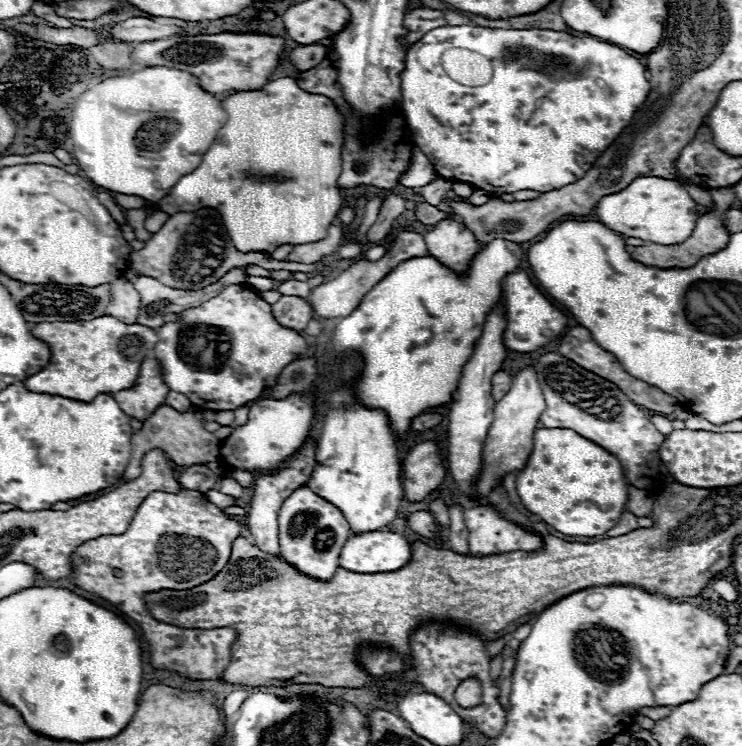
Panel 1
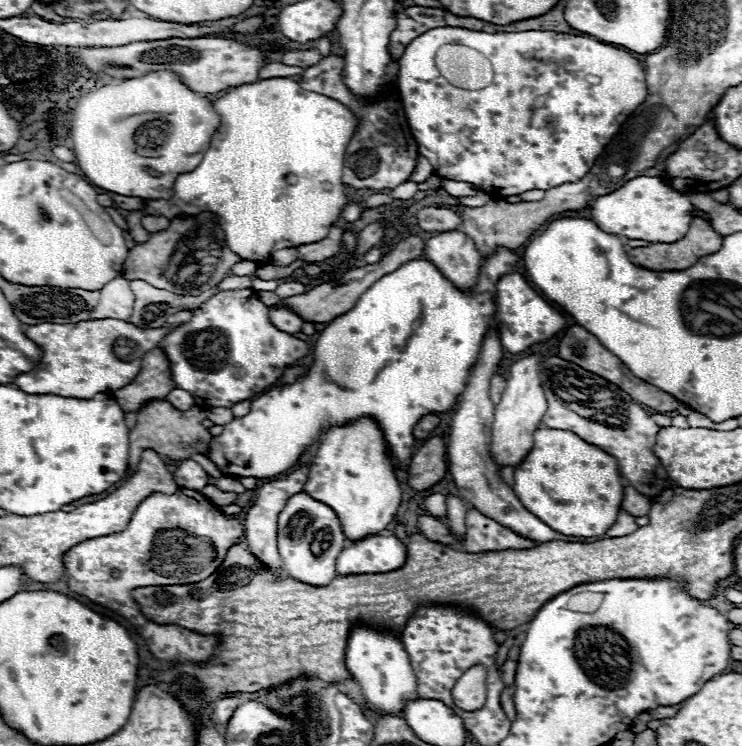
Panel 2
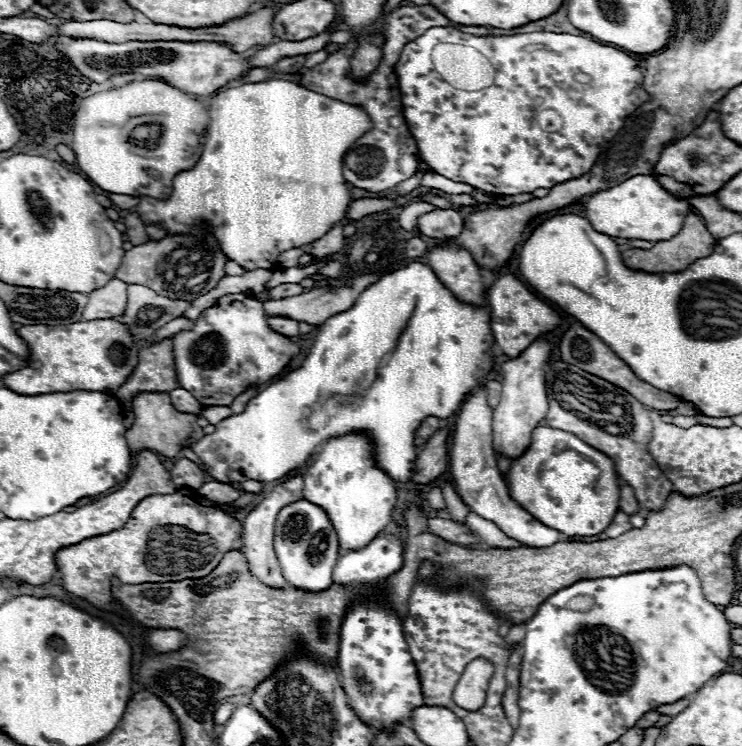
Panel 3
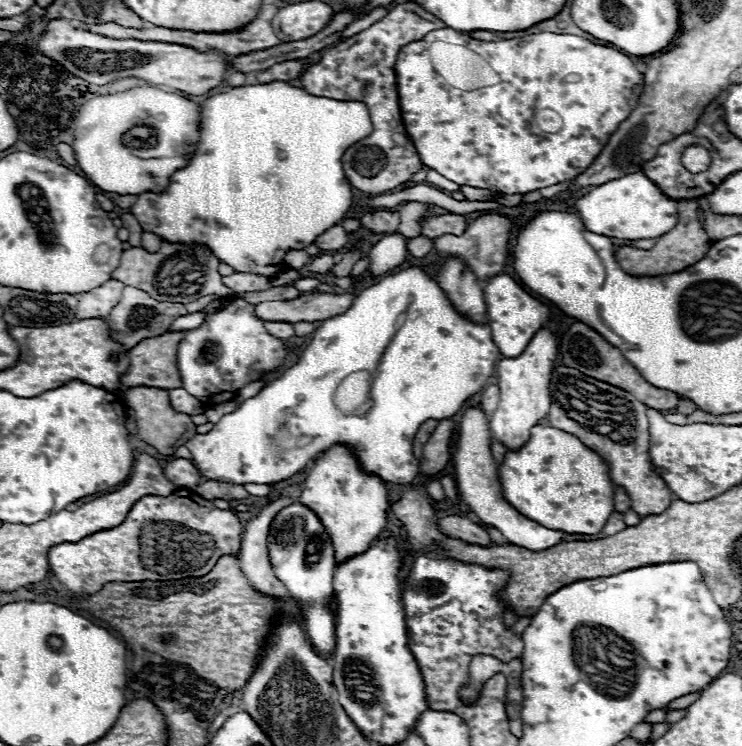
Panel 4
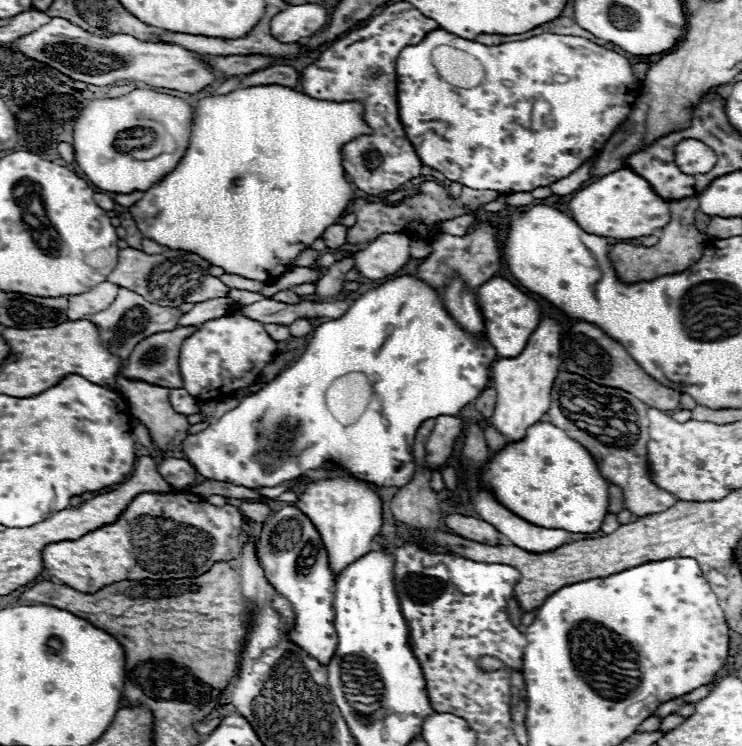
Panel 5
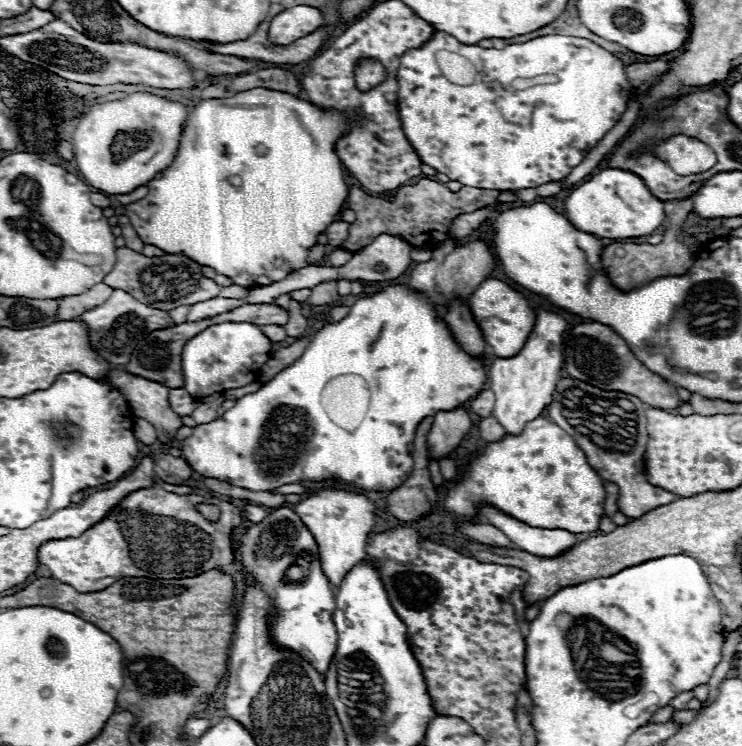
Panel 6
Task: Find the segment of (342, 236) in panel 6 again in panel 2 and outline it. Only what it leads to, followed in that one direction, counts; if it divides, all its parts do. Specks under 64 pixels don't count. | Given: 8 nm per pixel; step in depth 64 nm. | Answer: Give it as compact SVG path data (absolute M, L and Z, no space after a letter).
M332 226L330 234L324 240L320 240L320 242L296 246L298 258L302 258L304 262L326 260L326 258L334 256L340 248L342 248L342 228L338 228L338 226Z

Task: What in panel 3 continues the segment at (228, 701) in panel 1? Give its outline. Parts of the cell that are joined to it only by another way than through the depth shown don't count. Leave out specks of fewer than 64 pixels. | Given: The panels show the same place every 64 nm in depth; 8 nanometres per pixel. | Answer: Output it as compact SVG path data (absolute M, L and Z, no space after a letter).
M226 702L226 704L220 704L218 708L216 708L216 712L214 712L214 722L220 726L220 724L224 724L226 720L228 720L228 716L232 716L232 710L236 708L236 704L230 704L230 702Z

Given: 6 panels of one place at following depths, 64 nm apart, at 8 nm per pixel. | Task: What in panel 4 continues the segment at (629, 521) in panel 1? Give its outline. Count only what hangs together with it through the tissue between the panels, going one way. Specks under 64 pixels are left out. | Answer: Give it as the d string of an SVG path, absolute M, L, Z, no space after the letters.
M612 512L602 532L604 532L606 536L614 536L614 534L618 534L618 532L620 532L620 530L624 530L624 528L626 528L626 522L624 522L624 516L622 516L620 512Z

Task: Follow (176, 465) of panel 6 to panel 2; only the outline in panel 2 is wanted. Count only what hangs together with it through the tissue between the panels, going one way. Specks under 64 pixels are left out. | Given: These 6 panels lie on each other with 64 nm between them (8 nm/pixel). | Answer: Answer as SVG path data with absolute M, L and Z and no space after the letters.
M194 460L180 462L180 466L174 472L174 480L178 486L190 488L190 490L200 490L200 488L206 488L210 484L208 472L200 464L196 464Z

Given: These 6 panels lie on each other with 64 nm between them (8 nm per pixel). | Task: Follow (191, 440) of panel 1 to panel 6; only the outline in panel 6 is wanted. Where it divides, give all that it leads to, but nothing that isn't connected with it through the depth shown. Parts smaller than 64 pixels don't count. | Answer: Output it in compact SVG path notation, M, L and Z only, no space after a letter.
M112 370L108 378L120 392L124 392L132 414L148 420L156 428L158 440L162 444L170 444L178 428L182 428L184 424L182 416L172 412L168 404L168 388L146 378L126 374L122 370Z

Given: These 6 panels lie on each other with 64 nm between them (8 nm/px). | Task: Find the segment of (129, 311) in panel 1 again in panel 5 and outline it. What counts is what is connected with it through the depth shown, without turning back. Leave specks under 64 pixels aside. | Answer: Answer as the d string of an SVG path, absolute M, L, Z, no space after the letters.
M102 282L96 288L92 288L90 292L70 296L70 306L66 310L68 318L70 320L82 320L82 318L90 316L92 312L100 312L100 310L108 308L108 304L112 304L112 300L116 300L118 290L120 290L118 284Z

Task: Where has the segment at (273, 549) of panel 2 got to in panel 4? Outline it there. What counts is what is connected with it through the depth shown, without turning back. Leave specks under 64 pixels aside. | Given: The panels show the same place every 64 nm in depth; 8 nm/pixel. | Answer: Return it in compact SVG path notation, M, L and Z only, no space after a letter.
M292 484L288 488L282 488L278 492L278 496L266 504L252 520L248 520L248 524L244 526L244 536L242 536L242 550L240 550L240 560L242 560L242 572L246 574L246 578L250 580L250 584L254 588L258 588L260 592L264 594L270 594L270 596L280 596L280 598L286 598L288 596L288 590L284 588L284 584L276 578L274 574L274 568L270 564L270 556L268 556L268 532L270 532L270 524L274 520L274 516L284 508L284 506L290 506L294 502L300 500L300 494L302 494L302 486L300 484Z

